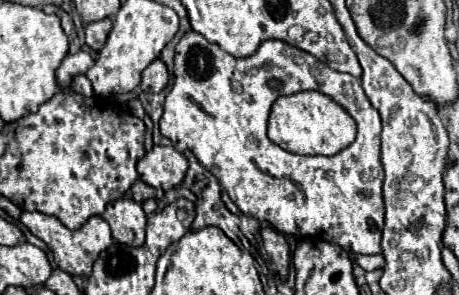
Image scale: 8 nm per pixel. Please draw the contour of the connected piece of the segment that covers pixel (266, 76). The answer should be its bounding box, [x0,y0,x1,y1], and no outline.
[161,32,383,254]

